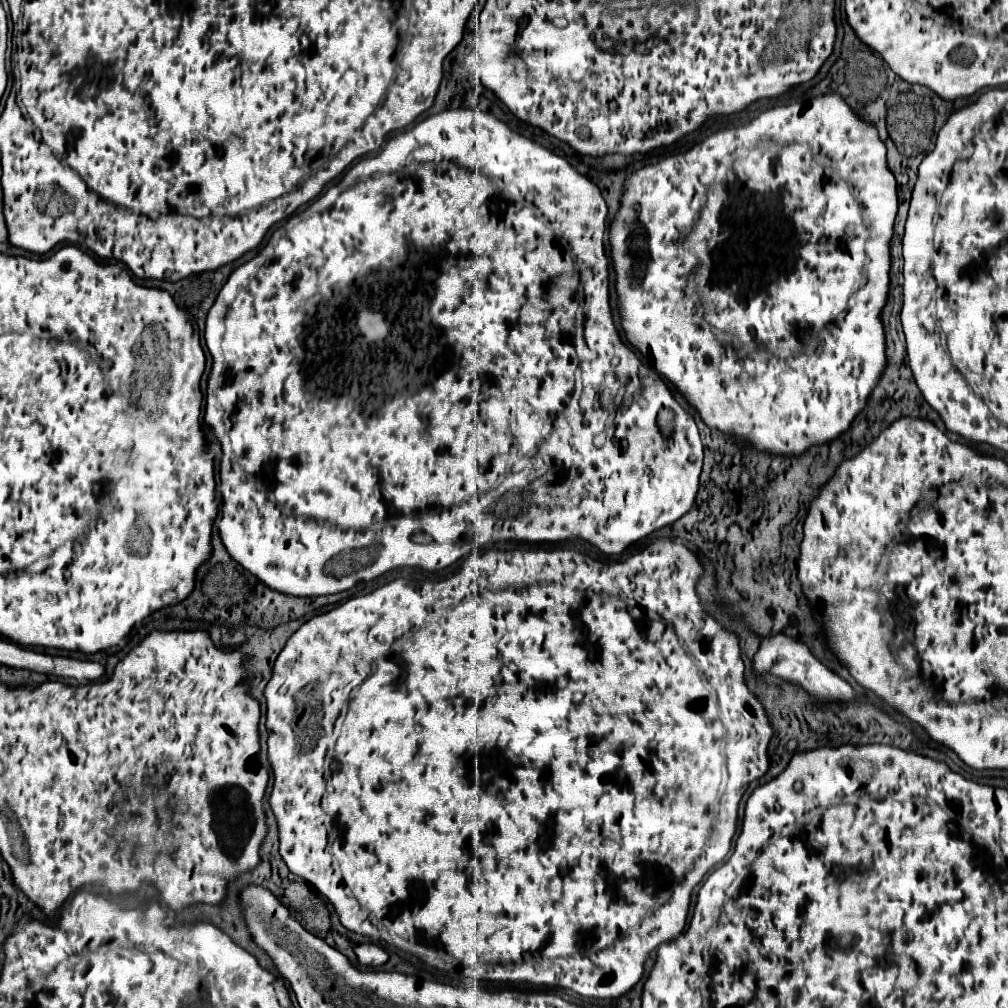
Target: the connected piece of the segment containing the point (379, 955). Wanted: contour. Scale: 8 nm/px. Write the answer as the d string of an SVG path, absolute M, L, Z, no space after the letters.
M358 944L354 948L354 952L356 952L360 964L372 966L372 968L382 966L388 960L388 954L380 946L376 946L376 944Z

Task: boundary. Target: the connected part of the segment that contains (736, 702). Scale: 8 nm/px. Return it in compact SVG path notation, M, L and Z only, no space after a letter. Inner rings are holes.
M654 540L650 546L646 546L642 552L636 556L628 558L626 562L618 564L606 564L598 562L590 556L575 549L515 549L499 550L491 548L471 552L463 561L460 571L456 576L450 576L440 582L430 582L430 580L408 580L408 578L398 578L382 588L374 590L372 594L352 598L334 610L314 616L308 622L304 622L286 642L282 648L270 682L266 684L264 696L268 704L266 712L266 726L268 726L268 758L270 766L274 770L274 786L270 794L270 806L276 814L278 820L278 830L280 830L280 856L284 858L286 866L290 872L296 876L304 878L320 896L324 896L336 910L340 922L344 928L356 934L364 934L370 938L384 940L390 946L396 946L400 950L406 950L414 956L418 956L424 964L438 968L438 970L460 970L464 976L472 980L496 980L496 982L530 982L530 984L544 984L544 986L560 986L574 990L582 996L596 999L616 999L622 994L630 992L634 984L644 976L644 966L646 960L650 958L650 952L658 948L662 942L670 942L676 938L676 934L682 932L688 920L688 910L690 910L690 896L692 890L700 884L706 872L710 872L717 865L724 862L726 854L730 852L732 836L737 830L738 808L742 799L742 794L746 786L754 780L760 780L768 768L768 744L774 736L770 718L766 714L764 704L756 694L750 692L744 680L744 660L742 660L742 650L740 650L740 640L734 632L726 630L720 626L704 608L704 602L700 600L696 592L696 584L704 576L702 562L698 560L696 554L692 554L686 546L680 542L670 542L670 540ZM348 704L346 716L340 726L340 734L334 740L336 732L336 720L340 716L342 706ZM718 746L724 754L726 760L726 770L724 770L724 760L718 752ZM728 774L734 774L734 782L728 782L726 788L720 794L720 788L724 784L724 778Z

